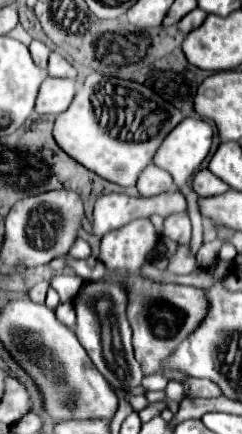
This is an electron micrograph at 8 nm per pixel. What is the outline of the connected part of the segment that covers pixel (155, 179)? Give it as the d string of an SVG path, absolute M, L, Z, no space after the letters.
M150 164L146 166L146 170L140 174L136 188L140 190L142 196L156 196L156 194L164 194L174 190L174 180L170 178L170 174L166 174L166 170Z

